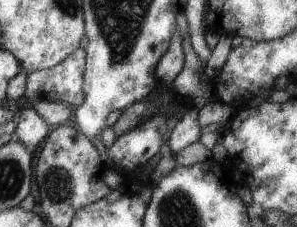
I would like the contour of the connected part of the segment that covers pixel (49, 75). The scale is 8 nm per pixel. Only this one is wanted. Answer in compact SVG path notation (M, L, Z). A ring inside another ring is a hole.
M79 48L58 66L29 73L24 96L33 103L48 100L62 102L75 109L86 97L83 92L86 63L87 52Z

